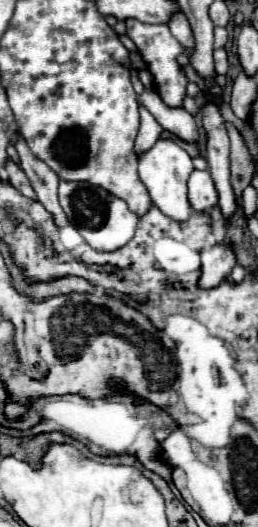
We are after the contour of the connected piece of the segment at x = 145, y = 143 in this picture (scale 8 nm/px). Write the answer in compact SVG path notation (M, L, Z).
M140 106L140 130L138 130L138 138L136 138L134 150L138 154L148 152L158 142L162 132L164 132L164 128L156 122L156 118L144 106Z

